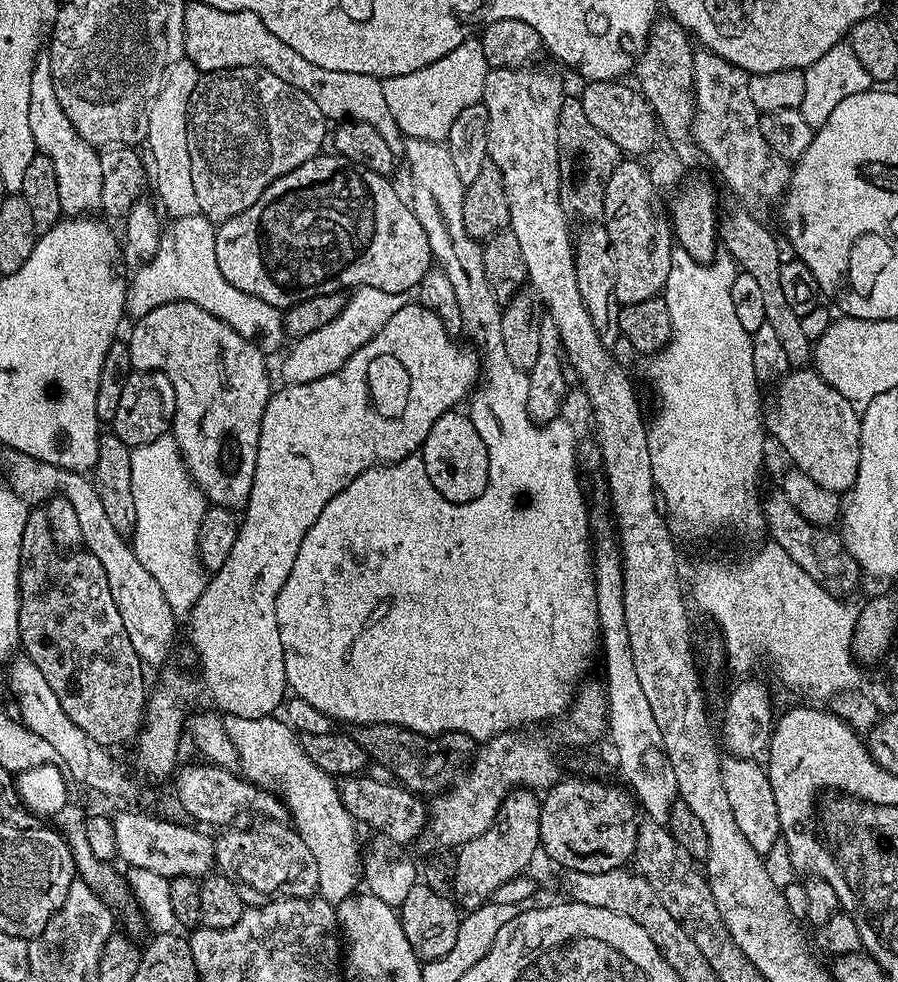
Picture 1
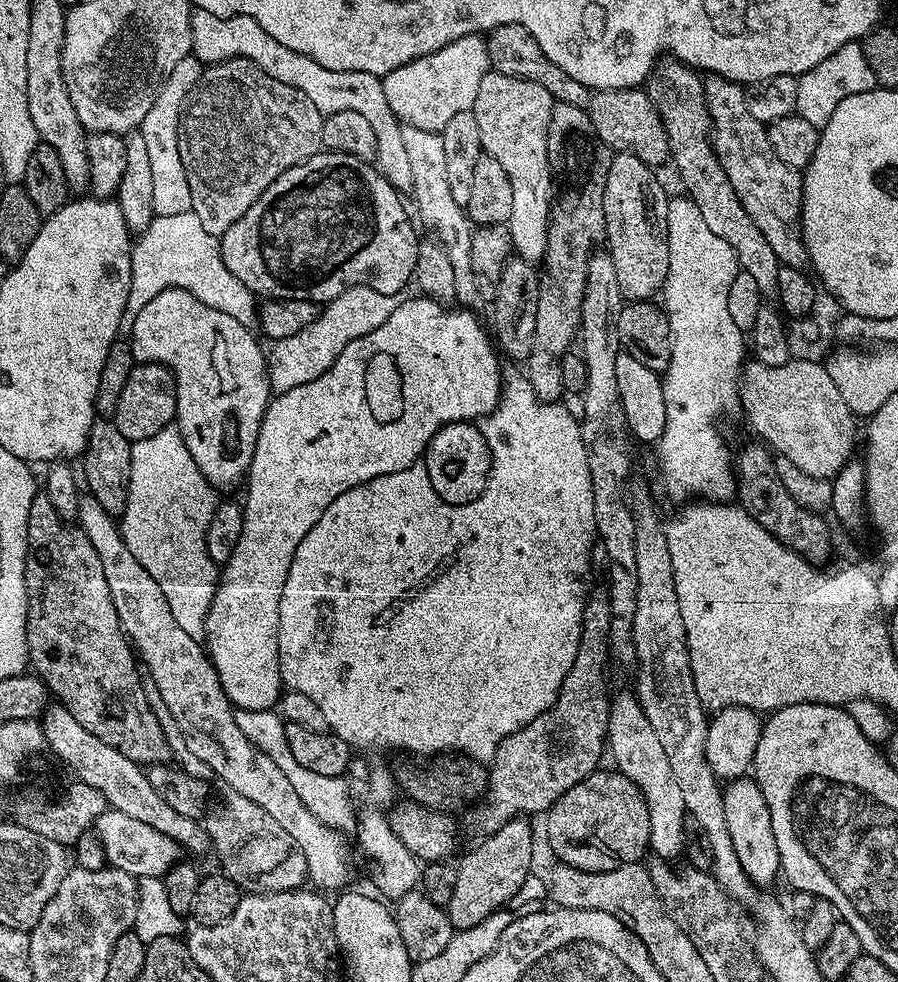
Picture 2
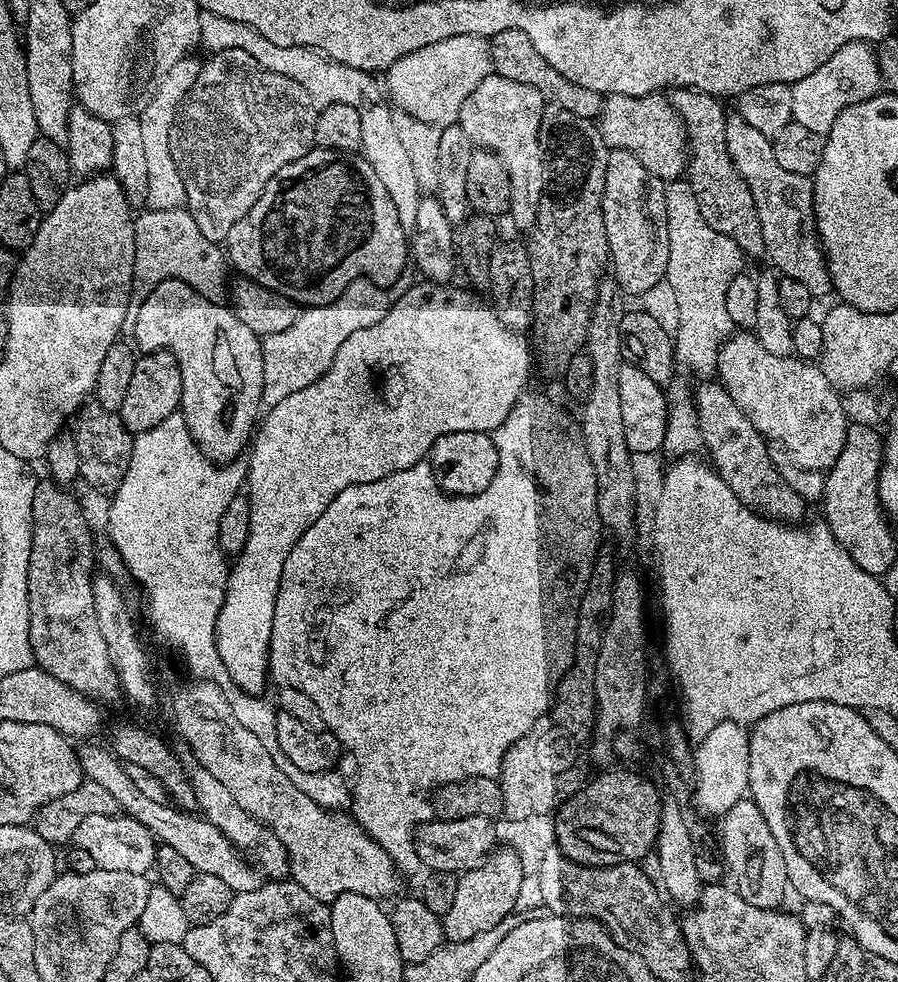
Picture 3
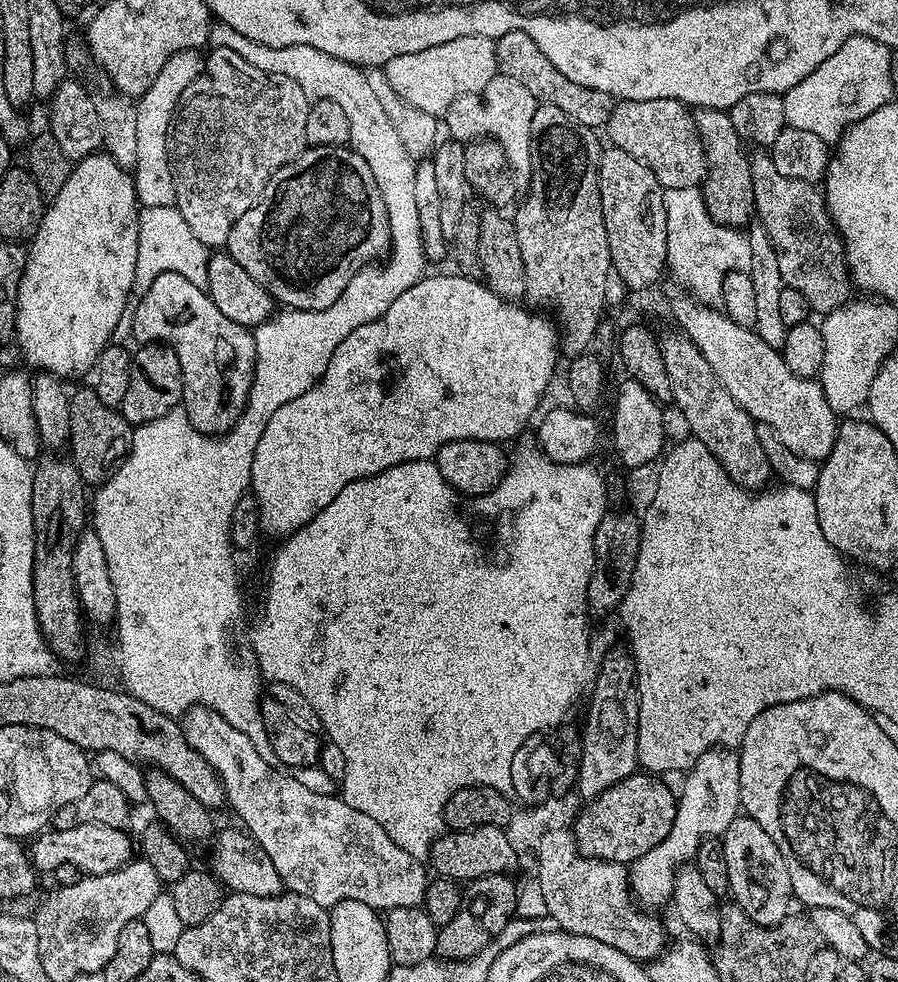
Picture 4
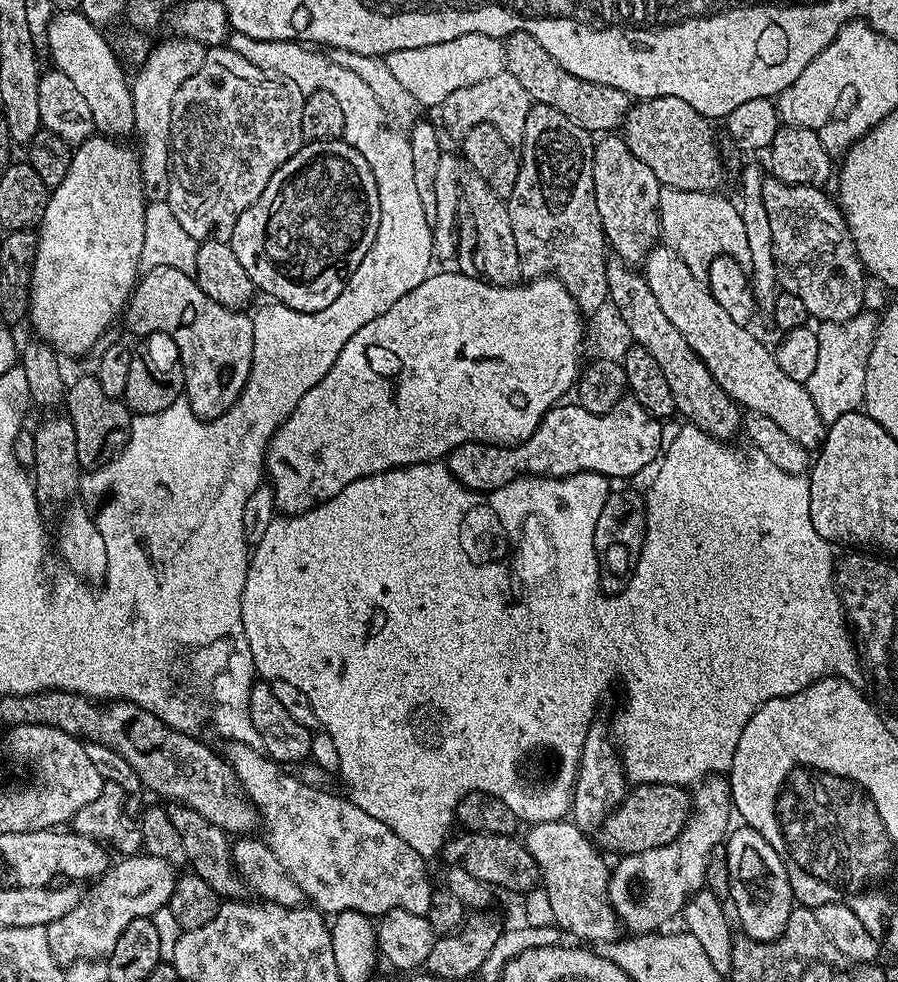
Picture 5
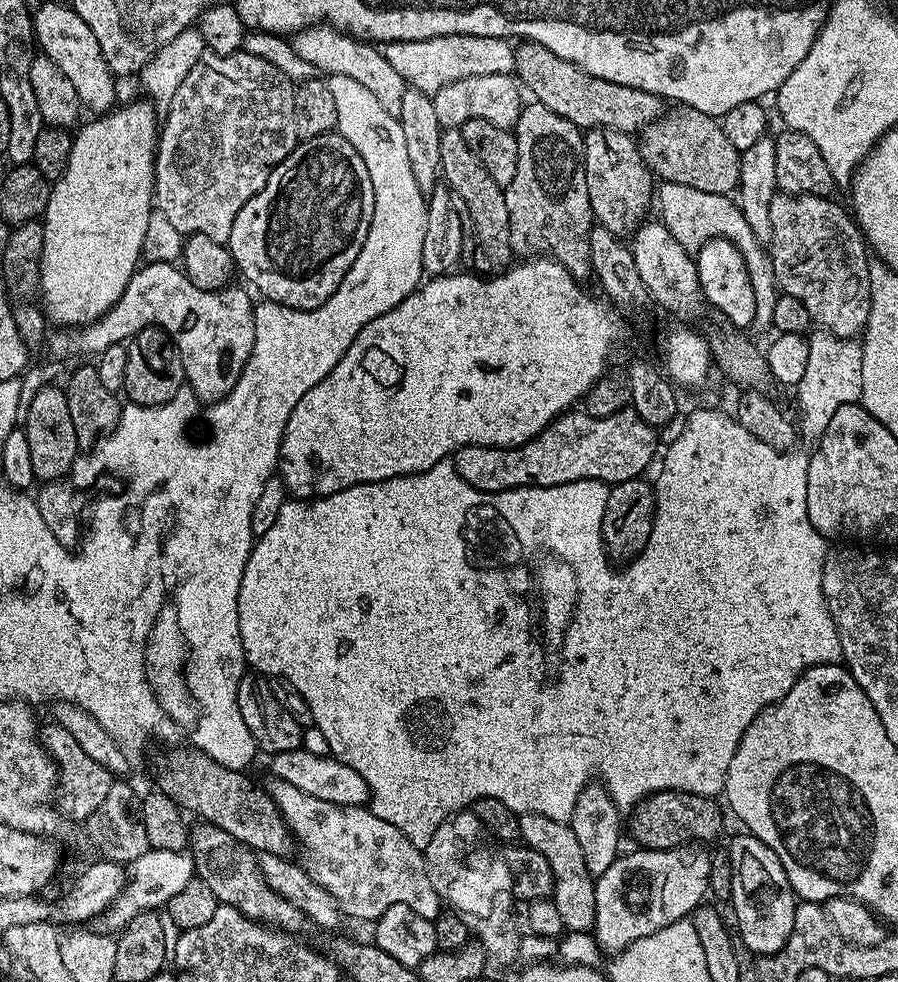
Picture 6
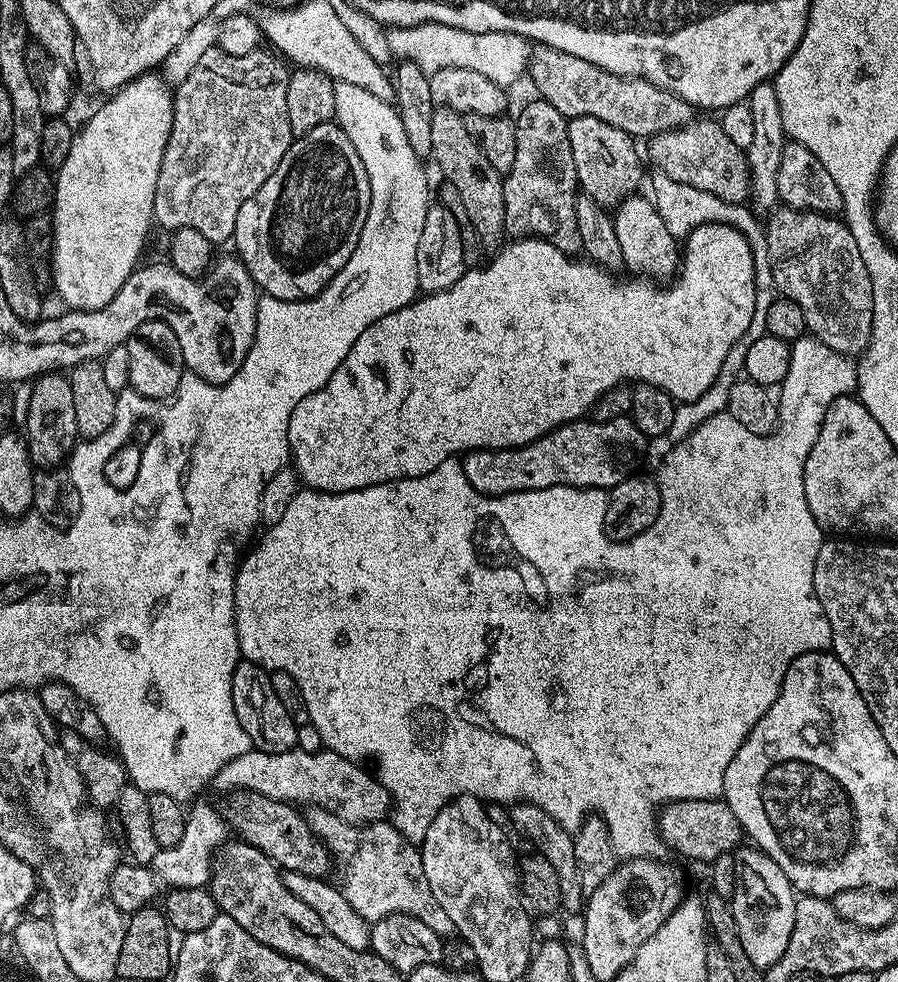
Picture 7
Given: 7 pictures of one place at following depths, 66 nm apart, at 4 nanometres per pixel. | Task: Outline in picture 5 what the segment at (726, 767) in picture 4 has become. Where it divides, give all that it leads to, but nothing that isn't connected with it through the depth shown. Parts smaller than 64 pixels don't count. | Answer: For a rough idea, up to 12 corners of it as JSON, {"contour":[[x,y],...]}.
{"contour":[[723,775],[695,785],[674,842],[620,856],[619,923],[652,934],[704,888],[733,819]]}

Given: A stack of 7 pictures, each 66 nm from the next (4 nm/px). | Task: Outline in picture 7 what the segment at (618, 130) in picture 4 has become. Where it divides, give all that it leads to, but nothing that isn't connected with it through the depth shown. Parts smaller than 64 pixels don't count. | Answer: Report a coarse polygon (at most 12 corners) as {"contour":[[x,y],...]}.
{"contour":[[715,119],[651,137],[655,171],[744,204],[745,149]]}

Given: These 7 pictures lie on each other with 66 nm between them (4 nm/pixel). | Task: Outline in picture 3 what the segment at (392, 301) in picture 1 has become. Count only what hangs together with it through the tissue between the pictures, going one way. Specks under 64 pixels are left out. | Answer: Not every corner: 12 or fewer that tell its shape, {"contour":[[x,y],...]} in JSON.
{"contour":[[355,280],[262,340],[262,401],[318,382],[338,346],[390,310]]}

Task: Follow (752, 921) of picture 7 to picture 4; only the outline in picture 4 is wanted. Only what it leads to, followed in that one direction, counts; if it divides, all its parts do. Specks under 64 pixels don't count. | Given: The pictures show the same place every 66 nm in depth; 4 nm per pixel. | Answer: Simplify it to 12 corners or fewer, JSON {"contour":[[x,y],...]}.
{"contour":[[741,814],[722,839],[730,896],[767,928],[793,911],[786,858]]}

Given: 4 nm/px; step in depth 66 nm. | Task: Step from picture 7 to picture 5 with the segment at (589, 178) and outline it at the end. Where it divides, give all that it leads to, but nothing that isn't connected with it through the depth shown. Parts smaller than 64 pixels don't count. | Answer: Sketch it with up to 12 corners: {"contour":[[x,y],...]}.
{"contour":[[623,135],[592,149],[609,249],[643,265],[661,239],[660,179]]}

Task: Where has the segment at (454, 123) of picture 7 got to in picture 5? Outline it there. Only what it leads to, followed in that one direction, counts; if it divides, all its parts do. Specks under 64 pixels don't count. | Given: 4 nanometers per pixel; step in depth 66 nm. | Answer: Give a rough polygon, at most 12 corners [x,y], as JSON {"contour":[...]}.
{"contour":[[471,170],[460,195],[489,284],[521,283],[507,199]]}

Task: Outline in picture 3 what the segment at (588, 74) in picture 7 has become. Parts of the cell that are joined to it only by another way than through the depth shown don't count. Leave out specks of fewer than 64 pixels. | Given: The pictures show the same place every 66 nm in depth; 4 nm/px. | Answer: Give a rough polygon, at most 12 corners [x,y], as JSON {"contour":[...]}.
{"contour":[[522,30],[490,37],[492,72],[595,121],[604,96],[558,74]]}

